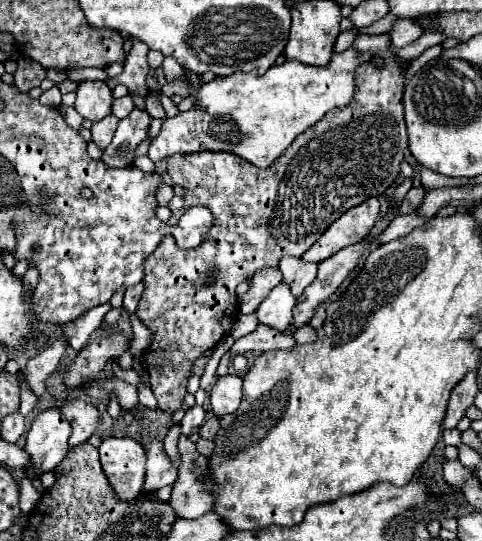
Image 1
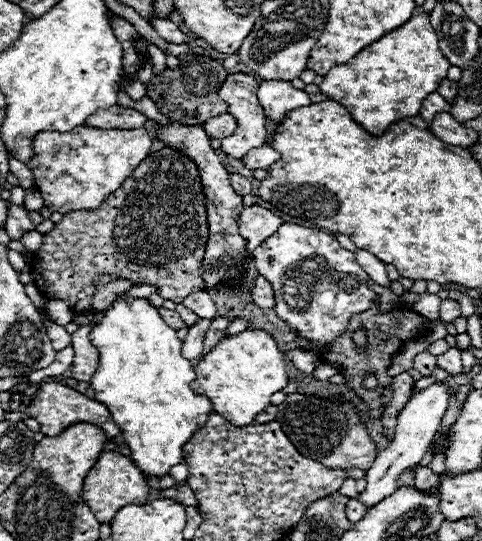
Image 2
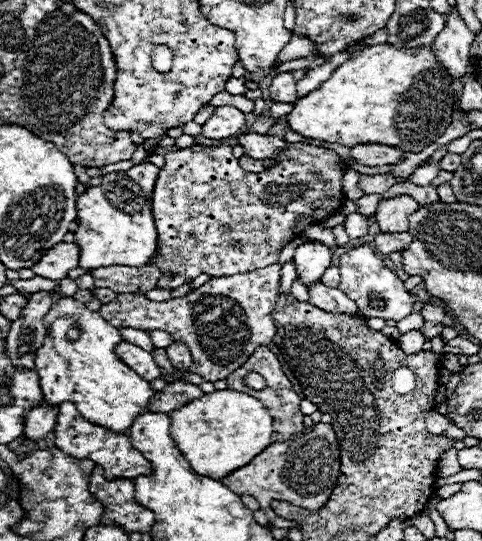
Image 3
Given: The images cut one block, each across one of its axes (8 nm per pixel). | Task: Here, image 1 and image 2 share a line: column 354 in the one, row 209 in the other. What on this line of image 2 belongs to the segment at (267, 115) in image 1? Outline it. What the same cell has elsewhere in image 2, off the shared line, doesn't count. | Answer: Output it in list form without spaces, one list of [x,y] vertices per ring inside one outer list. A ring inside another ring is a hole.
[[[78,126],[66,134],[42,132],[34,138],[34,156],[28,168],[34,174],[34,186],[40,190],[44,204],[52,212],[66,214],[70,210],[94,210],[108,194],[134,172],[134,168],[150,154],[152,138],[144,128],[134,130],[100,130]]]

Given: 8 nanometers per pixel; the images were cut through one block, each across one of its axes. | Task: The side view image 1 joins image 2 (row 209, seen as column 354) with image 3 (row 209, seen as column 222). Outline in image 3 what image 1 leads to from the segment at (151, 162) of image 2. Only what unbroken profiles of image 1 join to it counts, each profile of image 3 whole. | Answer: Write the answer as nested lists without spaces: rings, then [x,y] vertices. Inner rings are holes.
[[[286,142],[286,150],[282,150],[282,154],[278,154],[278,158],[274,160],[272,168],[266,168],[260,174],[254,172],[246,172],[240,164],[238,158],[232,156],[232,148],[230,146],[190,146],[190,148],[180,148],[174,152],[166,154],[166,164],[160,170],[160,178],[154,186],[154,194],[152,194],[152,208],[154,208],[154,222],[156,222],[156,230],[158,230],[158,254],[154,256],[154,262],[150,262],[150,266],[156,266],[164,272],[164,278],[158,280],[156,288],[164,288],[164,290],[174,290],[186,282],[192,282],[194,278],[198,278],[200,274],[208,274],[212,278],[216,276],[230,276],[230,274],[238,274],[238,272],[250,272],[250,270],[258,270],[262,266],[270,266],[278,260],[280,250],[292,242],[296,236],[300,236],[300,232],[310,226],[310,224],[318,224],[320,220],[326,220],[328,216],[336,214],[338,208],[342,206],[344,200],[344,192],[342,192],[342,176],[344,176],[346,168],[340,162],[340,156],[334,150],[326,150],[320,146],[306,146],[306,144],[290,144]],[[236,244],[240,244],[240,248],[236,248]],[[174,272],[178,274],[176,278],[170,278],[168,274]]]

